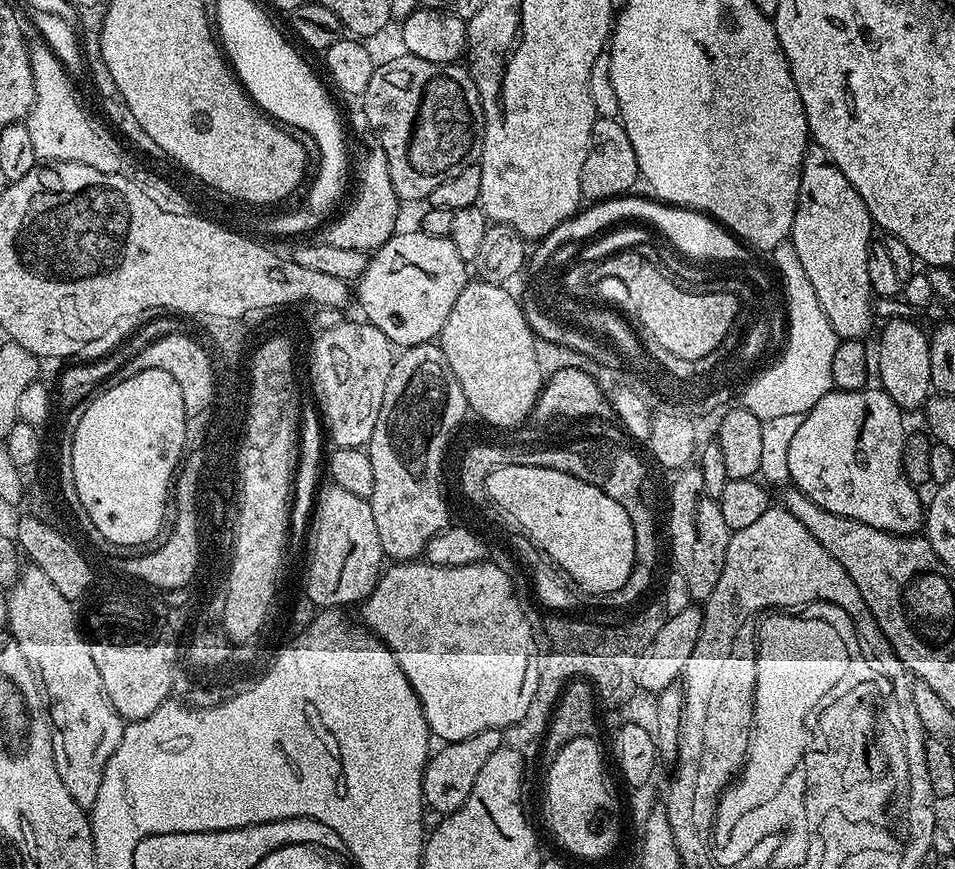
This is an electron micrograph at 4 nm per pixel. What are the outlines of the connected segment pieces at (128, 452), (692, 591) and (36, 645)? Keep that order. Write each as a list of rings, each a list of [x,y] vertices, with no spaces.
[[[142,370],[142,374],[134,374],[134,378],[120,380],[118,386],[110,386],[110,390],[106,390],[106,394],[93,395],[87,403],[86,412],[82,414],[82,420],[78,422],[78,426],[74,430],[72,442],[73,480],[74,486],[77,487],[78,498],[81,499],[86,513],[97,526],[99,533],[110,543],[134,546],[155,540],[164,521],[165,507],[170,500],[170,485],[173,483],[178,472],[178,465],[185,455],[184,435],[186,434],[187,418],[182,406],[182,390],[178,390],[178,382],[174,382],[174,378],[170,378],[170,374],[166,374],[166,370]]]
[[[699,467],[683,468],[675,476],[677,478],[671,481],[675,505],[671,510],[668,550],[672,552],[675,569],[684,574],[688,582],[689,599],[703,602],[708,600],[718,584],[718,575],[722,572],[726,546],[729,545],[732,532],[722,518],[719,503],[712,503],[711,497],[706,494]]]
[[[28,566],[21,571],[15,584],[7,593],[8,597],[8,627],[12,632],[11,639],[22,650],[22,658],[30,666],[32,673],[40,682],[40,690],[44,694],[48,710],[48,722],[52,726],[52,745],[54,746],[54,766],[58,766],[58,778],[70,790],[70,798],[78,802],[82,809],[91,809],[92,803],[98,798],[98,789],[102,786],[102,774],[106,770],[106,762],[118,750],[122,742],[124,717],[119,716],[110,702],[110,698],[104,693],[104,683],[98,674],[98,667],[94,666],[94,654],[92,645],[80,633],[76,625],[76,612],[73,601],[62,598],[58,594],[58,586],[42,574],[34,566]]]

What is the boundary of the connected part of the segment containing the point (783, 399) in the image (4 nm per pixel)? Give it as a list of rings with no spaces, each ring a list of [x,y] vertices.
[[[790,240],[779,243],[772,249],[774,264],[778,268],[786,298],[786,348],[780,358],[762,374],[757,373],[743,389],[745,408],[755,417],[766,421],[777,416],[808,412],[819,398],[833,389],[833,360],[839,337],[829,320],[825,318],[814,286],[799,261],[798,252]]]

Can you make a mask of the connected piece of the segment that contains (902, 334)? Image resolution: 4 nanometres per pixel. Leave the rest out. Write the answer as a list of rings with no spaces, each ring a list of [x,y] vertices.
[[[889,319],[884,329],[880,332],[880,349],[874,352],[874,372],[880,375],[880,380],[878,380],[879,387],[884,389],[886,394],[890,394],[890,398],[894,398],[894,402],[902,410],[909,410],[908,408],[916,408],[916,410],[923,409],[924,403],[927,402],[928,397],[933,395],[932,383],[930,382],[930,346],[928,345],[929,333],[927,331],[923,332],[918,325],[915,324],[915,319]]]

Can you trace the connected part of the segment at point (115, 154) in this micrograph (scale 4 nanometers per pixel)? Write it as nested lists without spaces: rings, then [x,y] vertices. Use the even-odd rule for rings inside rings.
[[[39,34],[27,37],[30,54],[30,70],[34,74],[34,94],[36,104],[28,111],[26,125],[29,130],[34,154],[40,162],[78,162],[94,166],[94,170],[120,172],[120,152],[112,141],[112,136],[80,105],[76,88],[62,62],[48,48],[47,42]]]

